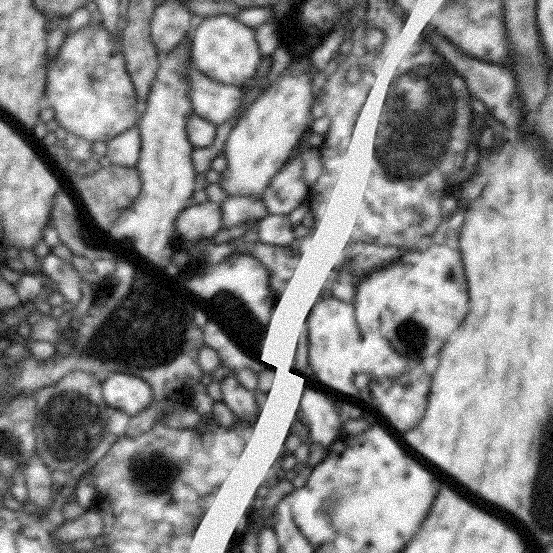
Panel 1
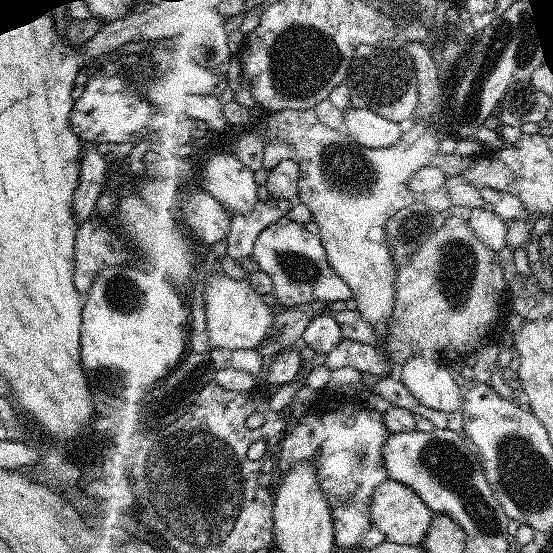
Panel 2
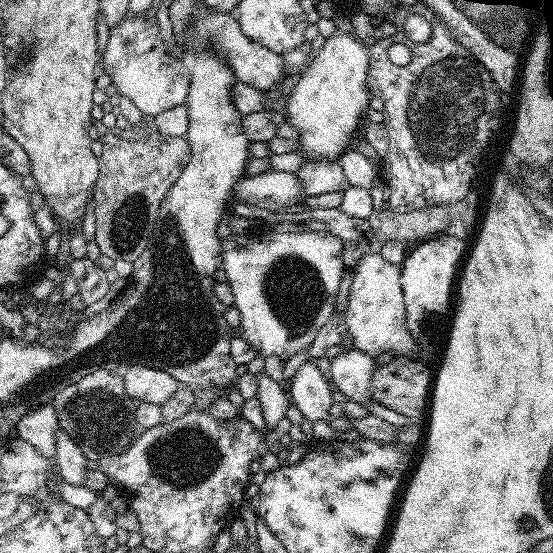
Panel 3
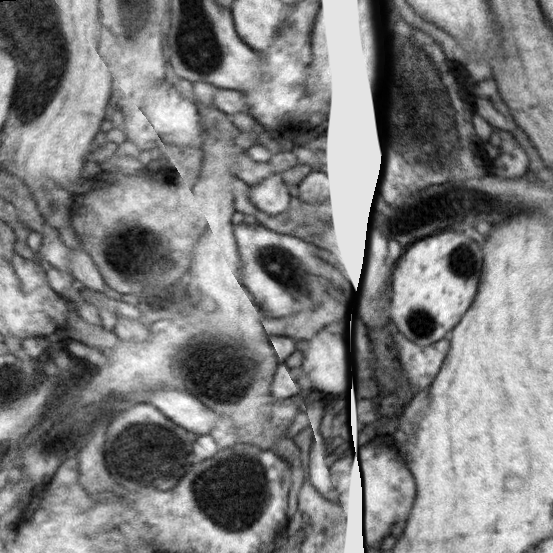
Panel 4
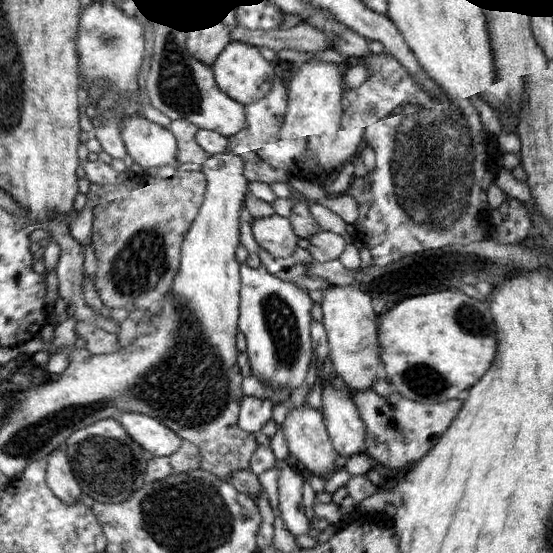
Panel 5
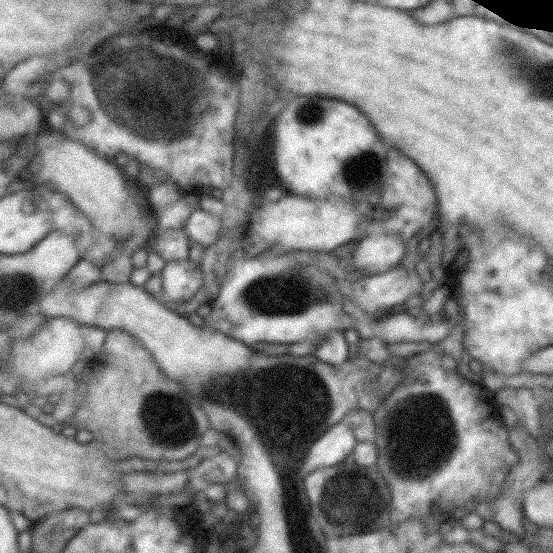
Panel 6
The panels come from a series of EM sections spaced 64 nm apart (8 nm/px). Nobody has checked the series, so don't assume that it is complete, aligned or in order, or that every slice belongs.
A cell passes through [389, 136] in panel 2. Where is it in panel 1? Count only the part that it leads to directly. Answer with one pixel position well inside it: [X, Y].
[125, 392]

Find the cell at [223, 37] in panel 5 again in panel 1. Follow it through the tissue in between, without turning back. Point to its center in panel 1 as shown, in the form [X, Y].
[171, 22]

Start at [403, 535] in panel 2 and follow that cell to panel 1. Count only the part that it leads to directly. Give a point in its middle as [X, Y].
[222, 47]

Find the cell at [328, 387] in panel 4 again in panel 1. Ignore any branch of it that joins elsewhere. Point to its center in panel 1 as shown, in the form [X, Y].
[324, 426]

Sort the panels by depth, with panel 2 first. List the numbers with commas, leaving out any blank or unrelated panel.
2, 4, 5, 6, 3, 1

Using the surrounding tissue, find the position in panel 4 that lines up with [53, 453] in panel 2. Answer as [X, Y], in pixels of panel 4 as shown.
[552, 220]

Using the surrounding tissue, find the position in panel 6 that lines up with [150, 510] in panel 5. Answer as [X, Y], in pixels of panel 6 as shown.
[405, 472]

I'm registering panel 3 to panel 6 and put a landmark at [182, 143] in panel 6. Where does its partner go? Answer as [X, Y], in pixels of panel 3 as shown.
[413, 158]

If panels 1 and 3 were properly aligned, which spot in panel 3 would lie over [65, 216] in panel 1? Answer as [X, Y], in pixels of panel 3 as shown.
[103, 219]

